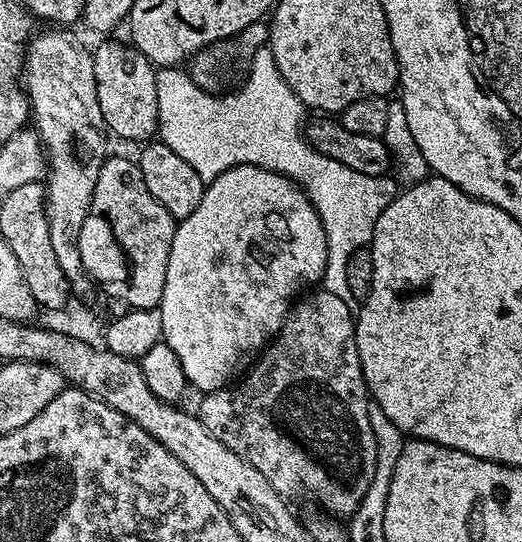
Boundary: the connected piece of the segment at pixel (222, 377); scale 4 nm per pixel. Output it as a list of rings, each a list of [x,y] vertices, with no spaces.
[[[255,165],[232,167],[219,177],[208,180],[199,205],[195,205],[195,213],[191,213],[186,219],[180,220],[174,226],[173,239],[169,244],[171,245],[171,253],[167,261],[167,281],[163,285],[163,297],[159,308],[163,317],[161,338],[169,346],[171,353],[175,353],[175,357],[179,357],[179,365],[183,365],[186,384],[190,388],[198,387],[198,392],[201,393],[220,391],[234,378],[232,375],[236,373],[237,362],[240,359],[247,358],[252,351],[254,353],[260,352],[272,340],[273,336],[279,333],[285,320],[285,314],[293,306],[298,296],[322,282],[327,265],[327,237],[323,233],[319,213],[311,205],[304,190],[287,176]]]

